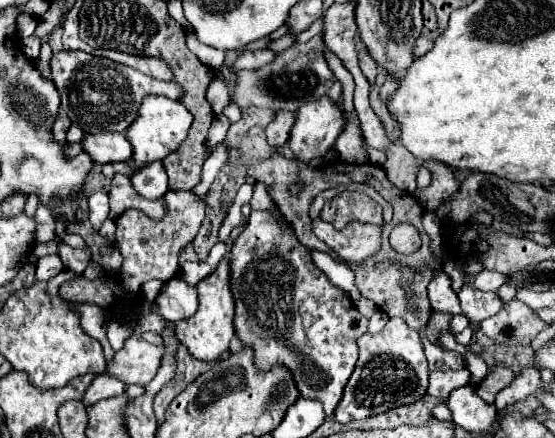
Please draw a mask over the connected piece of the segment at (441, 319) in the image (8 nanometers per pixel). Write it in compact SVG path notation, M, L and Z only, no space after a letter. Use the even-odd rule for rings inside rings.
M433 312L433 314L431 314L429 328L425 330L425 334L431 338L431 342L437 342L437 334L439 334L439 332L449 330L449 320L451 320L449 314L439 314L439 312Z

